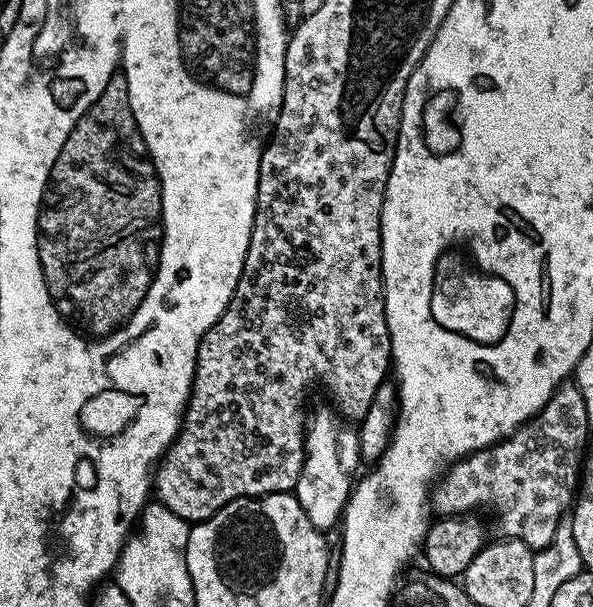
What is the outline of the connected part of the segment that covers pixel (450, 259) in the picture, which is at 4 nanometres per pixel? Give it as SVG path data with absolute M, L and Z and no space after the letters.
M450 237L447 245L442 245L442 250L434 257L434 269L430 269L428 276L428 315L434 317L434 323L430 325L438 325L438 329L450 332L450 337L462 337L462 341L470 341L470 345L480 343L481 349L498 349L498 344L505 343L509 333L514 333L514 320L516 320L516 304L518 303L518 293L514 289L514 285L506 282L506 277L496 277L495 269L486 269L482 266L482 261L476 259L474 253L474 245L466 242L466 237Z

